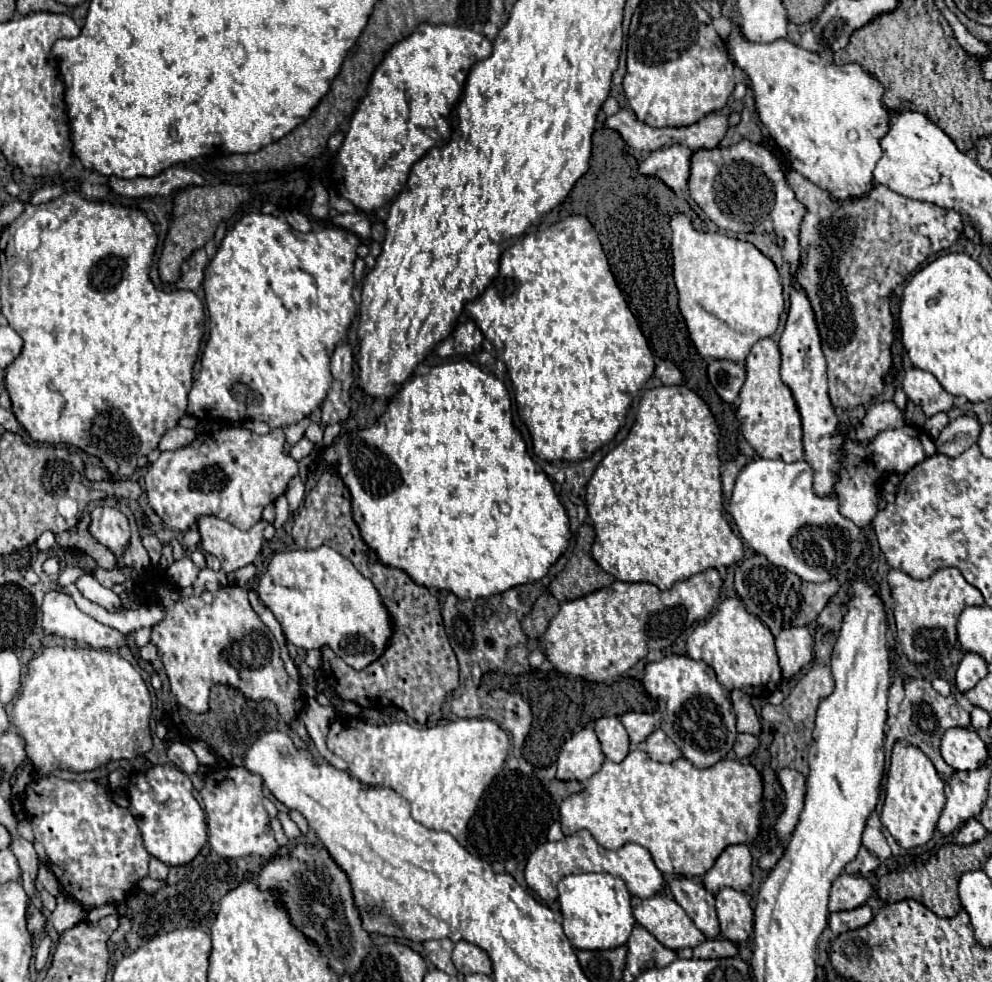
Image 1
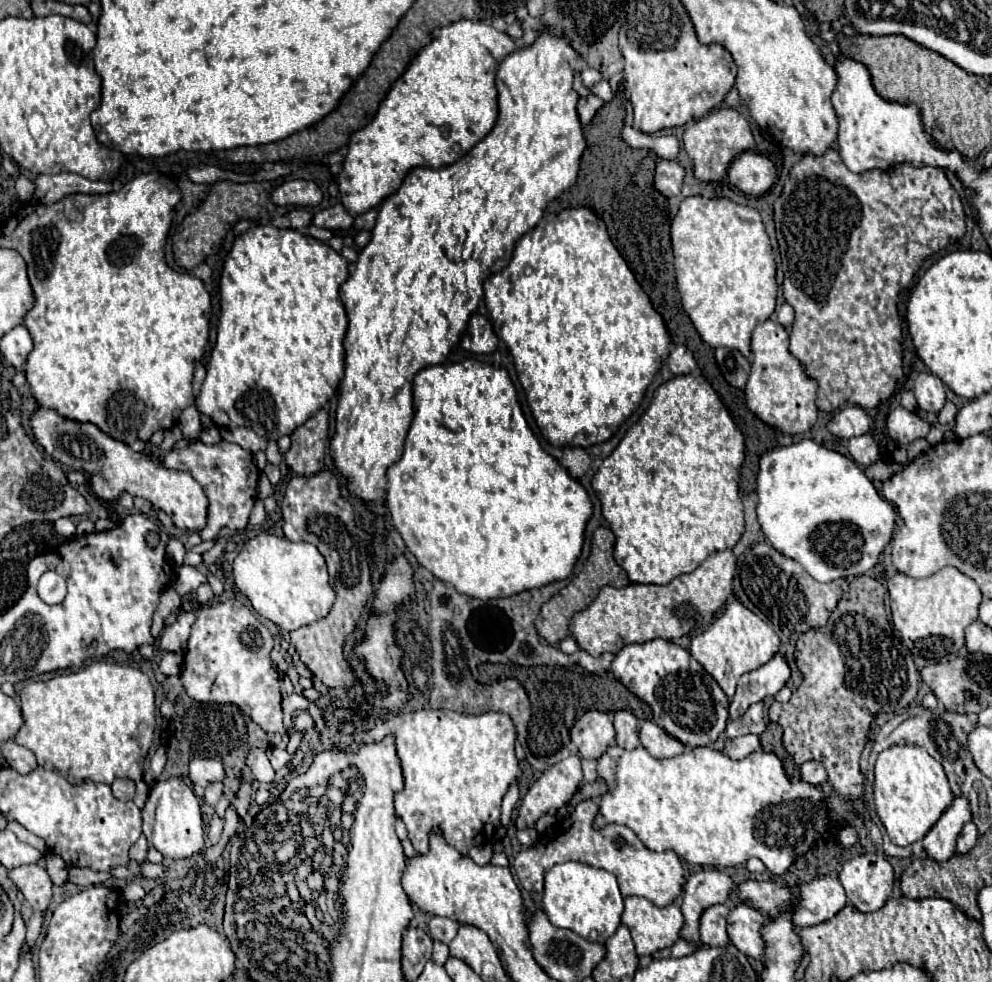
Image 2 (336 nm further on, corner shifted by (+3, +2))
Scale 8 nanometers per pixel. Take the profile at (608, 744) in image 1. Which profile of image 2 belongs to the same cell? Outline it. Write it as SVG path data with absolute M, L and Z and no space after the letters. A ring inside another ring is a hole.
M596 709L584 713L570 729L570 737L578 747L582 759L602 757L608 745L614 741L614 727L610 713L602 713Z

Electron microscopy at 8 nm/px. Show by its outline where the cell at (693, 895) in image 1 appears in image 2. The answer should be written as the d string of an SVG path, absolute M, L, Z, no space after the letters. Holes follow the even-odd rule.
M712 905L700 915L700 941L708 947L724 947L728 943L726 915L728 905Z

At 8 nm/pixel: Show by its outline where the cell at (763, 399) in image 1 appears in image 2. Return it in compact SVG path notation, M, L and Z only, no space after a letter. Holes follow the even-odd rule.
M772 319L758 325L752 333L752 371L746 383L746 405L766 425L784 435L800 435L816 423L816 381L804 375L804 367L788 351L788 333Z

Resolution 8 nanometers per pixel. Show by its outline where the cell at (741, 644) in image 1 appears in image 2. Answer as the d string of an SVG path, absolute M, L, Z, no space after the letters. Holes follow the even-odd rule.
M734 601L726 605L724 613L704 633L692 637L690 655L716 679L722 691L732 699L738 679L744 673L754 671L760 665L768 663L776 655L778 647L780 639L772 631L771 626L760 617L756 617L752 611L748 611L742 603Z

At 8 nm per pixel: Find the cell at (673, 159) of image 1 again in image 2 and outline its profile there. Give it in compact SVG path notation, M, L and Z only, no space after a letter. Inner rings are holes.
M660 159L656 163L656 175L654 175L654 185L656 189L666 195L680 195L682 183L684 183L684 167L678 161L668 161L668 159Z

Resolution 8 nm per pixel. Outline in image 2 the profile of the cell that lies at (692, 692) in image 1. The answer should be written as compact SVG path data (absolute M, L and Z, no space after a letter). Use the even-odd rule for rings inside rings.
M666 639L626 645L616 653L612 673L622 683L632 683L630 691L650 705L654 721L680 743L688 747L708 747L724 733L730 701L702 665L680 645Z

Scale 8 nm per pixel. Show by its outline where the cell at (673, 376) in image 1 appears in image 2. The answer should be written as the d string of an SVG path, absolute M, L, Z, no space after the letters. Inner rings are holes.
M678 345L668 357L668 369L672 371L672 375L688 375L696 369L696 361L684 345Z

